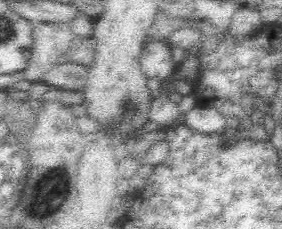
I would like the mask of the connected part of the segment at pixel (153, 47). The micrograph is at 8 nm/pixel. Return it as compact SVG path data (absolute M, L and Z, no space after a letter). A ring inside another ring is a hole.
M151 40L142 49L140 66L149 79L157 78L162 83L178 68L171 60L171 47L164 40Z

